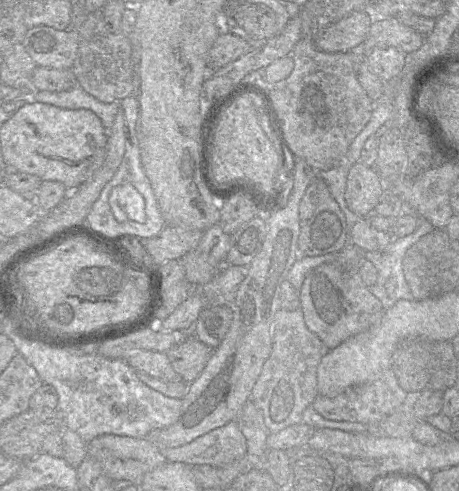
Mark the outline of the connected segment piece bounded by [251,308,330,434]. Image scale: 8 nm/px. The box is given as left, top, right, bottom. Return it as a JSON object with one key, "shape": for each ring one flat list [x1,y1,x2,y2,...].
{"shape":[[280,308,271,326,272,352,265,361,251,392,251,400,261,411,269,434,276,433,303,420,304,410,317,398,317,369,322,358,330,351,324,342,307,327,301,309,289,311]]}

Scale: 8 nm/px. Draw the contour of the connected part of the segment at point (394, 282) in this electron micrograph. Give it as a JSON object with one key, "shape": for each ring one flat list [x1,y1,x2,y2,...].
{"shape":[[419,217,419,227,414,233,395,237,382,251,365,251,365,259,371,261,378,270,377,282,369,289,386,309,401,299,415,299,405,278,403,261,408,250,434,229,430,221]]}

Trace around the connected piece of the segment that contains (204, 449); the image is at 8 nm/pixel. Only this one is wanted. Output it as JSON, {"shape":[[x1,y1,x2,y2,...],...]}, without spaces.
{"shape":[[236,419,185,445,163,448,166,462,190,466,212,465,224,468,247,455,247,441]]}

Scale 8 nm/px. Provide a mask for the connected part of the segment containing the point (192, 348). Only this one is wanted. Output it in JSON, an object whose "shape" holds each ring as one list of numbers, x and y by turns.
{"shape":[[188,337,166,352,167,357,183,381,192,383,203,371,213,349,196,337]]}

